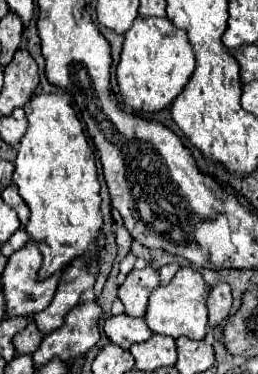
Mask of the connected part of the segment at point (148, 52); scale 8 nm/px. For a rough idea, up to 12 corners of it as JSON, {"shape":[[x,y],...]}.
{"shape":[[138,17],[116,69],[134,111],[168,107],[196,57],[168,17]]}

